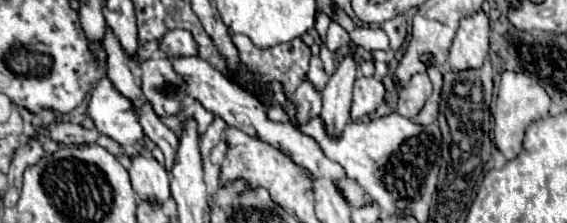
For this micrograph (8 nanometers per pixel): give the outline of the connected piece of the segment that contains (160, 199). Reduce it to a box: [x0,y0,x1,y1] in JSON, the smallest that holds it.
[129,156,171,204]

